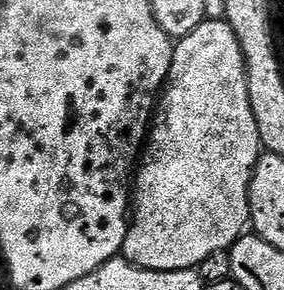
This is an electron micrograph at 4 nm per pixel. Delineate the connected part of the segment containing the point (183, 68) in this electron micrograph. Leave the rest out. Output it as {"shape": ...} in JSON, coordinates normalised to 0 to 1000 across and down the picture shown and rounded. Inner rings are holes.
{"shape":[[[796,69],[715,72],[694,107],[627,131],[602,186],[602,252],[468,610],[468,731],[430,897],[486,928],[620,941],[641,928],[697,931],[736,879],[803,869],[859,814],[884,759],[877,631],[915,538],[919,490],[877,341],[849,148]]]}

